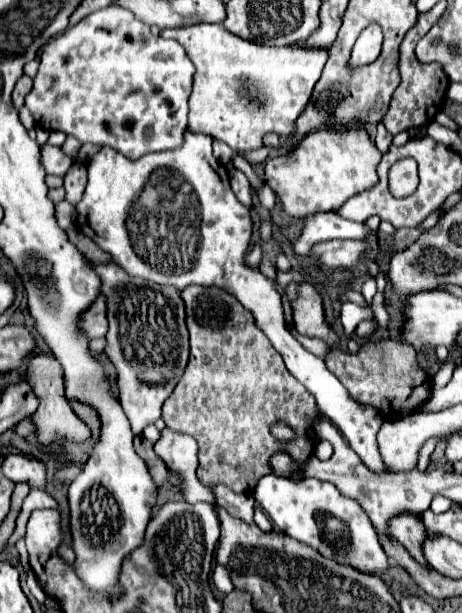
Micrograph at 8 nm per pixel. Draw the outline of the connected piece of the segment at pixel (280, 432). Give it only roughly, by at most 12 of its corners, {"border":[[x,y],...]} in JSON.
{"border":[[284,421],[272,423],[270,433],[280,443],[296,437],[296,431]]}

